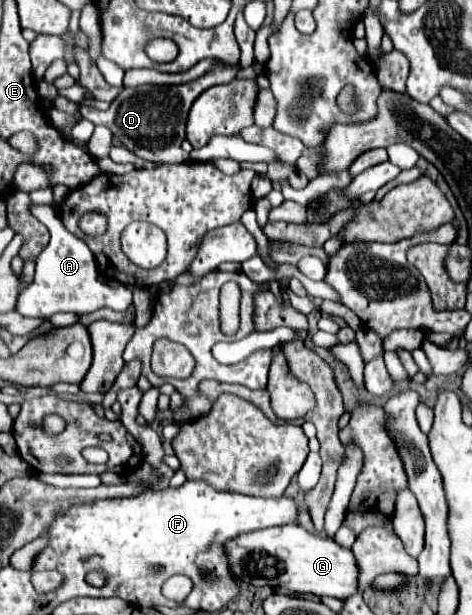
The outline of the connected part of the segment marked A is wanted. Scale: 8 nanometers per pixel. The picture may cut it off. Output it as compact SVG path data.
M30 205L32 215L44 223L50 231L50 243L36 259L36 275L34 281L20 291L16 311L24 317L40 317L46 319L52 313L58 311L70 311L70 313L92 313L102 307L110 307L114 311L126 311L132 305L132 293L134 287L120 285L118 289L112 289L108 283L100 279L100 269L96 267L96 259L90 251L90 247L72 235L62 219L58 217L58 209L42 207L42 205Z

